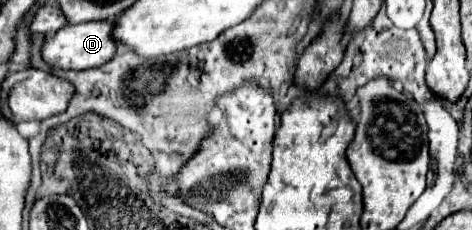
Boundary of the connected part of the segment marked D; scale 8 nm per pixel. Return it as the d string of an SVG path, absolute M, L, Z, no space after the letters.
M97 20L89 24L69 24L61 28L53 38L47 38L43 46L43 58L51 66L63 68L63 70L85 70L85 68L103 66L115 56L115 50L117 50L117 42L113 42L113 26L115 26L115 20L113 22Z

